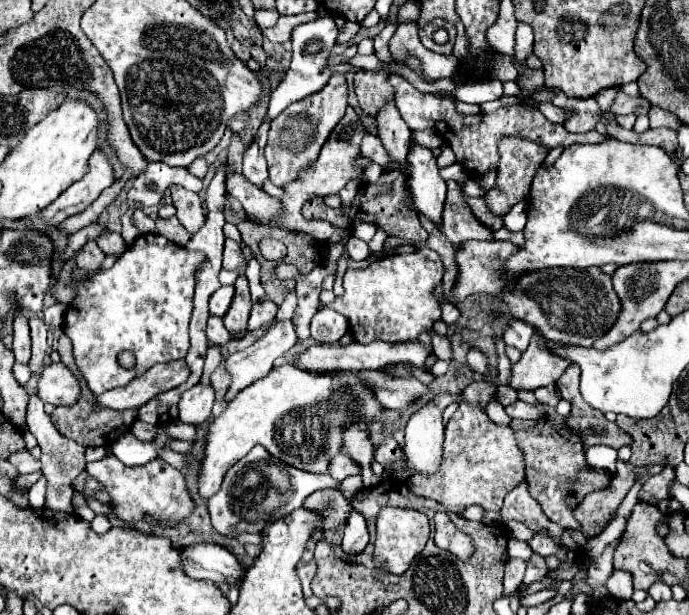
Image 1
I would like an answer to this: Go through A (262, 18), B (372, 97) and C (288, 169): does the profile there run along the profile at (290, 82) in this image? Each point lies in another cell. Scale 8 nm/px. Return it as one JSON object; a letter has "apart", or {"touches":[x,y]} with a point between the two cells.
{"A":"apart","B":"apart","C":{"touches":[303,98]}}

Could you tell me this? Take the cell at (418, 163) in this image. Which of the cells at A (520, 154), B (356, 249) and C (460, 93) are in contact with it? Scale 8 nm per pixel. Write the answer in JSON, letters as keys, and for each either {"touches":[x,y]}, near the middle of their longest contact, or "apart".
{"A":"apart","B":"apart","C":"apart"}

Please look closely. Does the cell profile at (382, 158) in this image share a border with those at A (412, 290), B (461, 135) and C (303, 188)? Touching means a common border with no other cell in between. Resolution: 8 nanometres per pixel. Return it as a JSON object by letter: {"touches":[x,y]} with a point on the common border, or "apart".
{"A":"apart","B":"apart","C":{"touches":[361,142]}}

